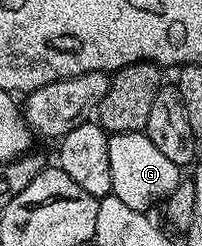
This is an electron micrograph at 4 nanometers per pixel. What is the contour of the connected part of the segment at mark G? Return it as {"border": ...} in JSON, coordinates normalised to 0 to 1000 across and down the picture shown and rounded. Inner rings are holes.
{"border":[[[663,533],[658,541],[569,545],[540,557],[540,573],[540,687],[559,732],[554,789],[589,801],[649,850],[678,850],[698,866],[743,862],[757,833],[782,821],[787,833],[847,797],[901,736],[896,687],[866,659],[837,650],[837,638],[797,618],[797,606],[782,606],[757,573],[738,573],[723,537]]]}

